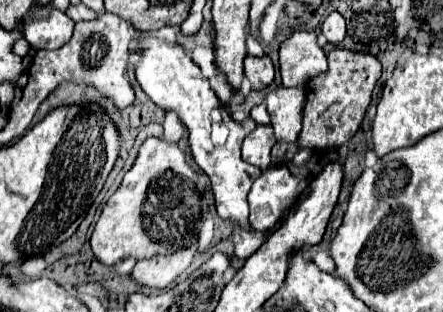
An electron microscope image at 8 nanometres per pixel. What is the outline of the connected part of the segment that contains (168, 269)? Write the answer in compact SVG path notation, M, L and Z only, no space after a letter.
M193 243L187 249L179 249L169 257L151 257L137 261L137 265L131 271L131 279L137 281L141 287L155 287L155 291L169 289L175 283L175 279L191 265L195 249L197 243Z

